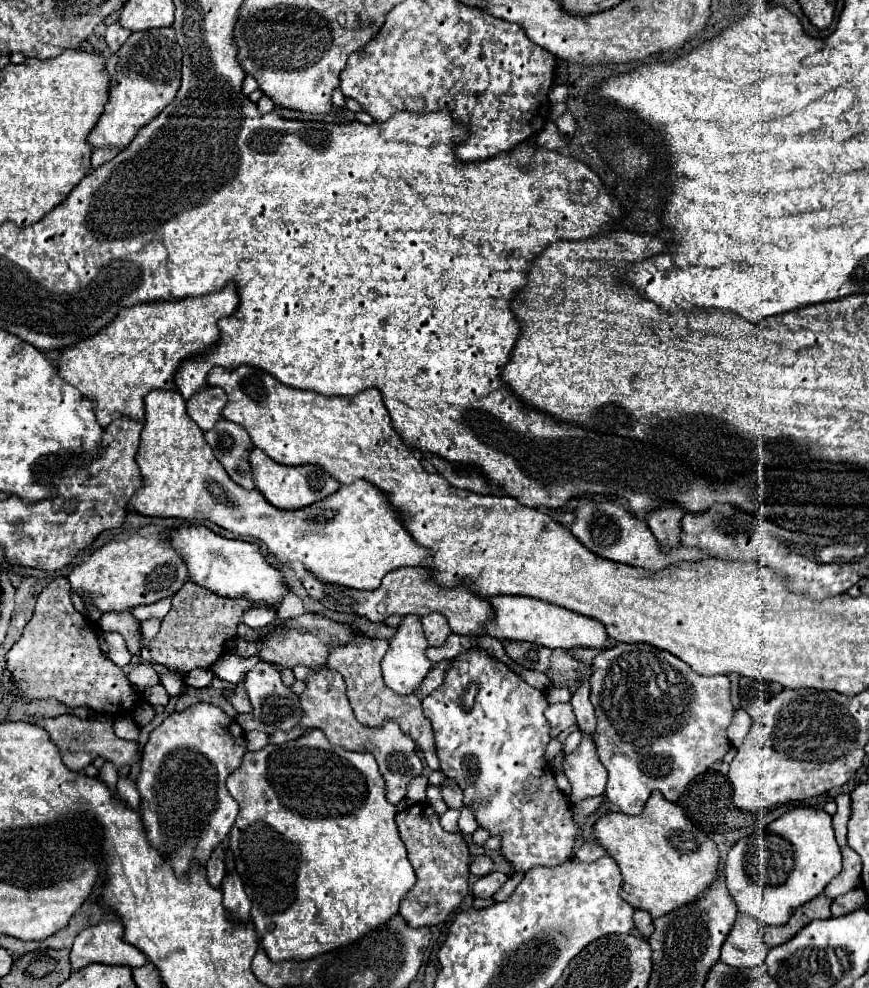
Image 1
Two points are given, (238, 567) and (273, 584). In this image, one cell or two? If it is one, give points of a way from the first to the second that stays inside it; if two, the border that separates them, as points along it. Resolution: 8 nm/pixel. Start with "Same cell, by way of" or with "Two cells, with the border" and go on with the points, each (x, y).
Same cell, by way of (258, 573)

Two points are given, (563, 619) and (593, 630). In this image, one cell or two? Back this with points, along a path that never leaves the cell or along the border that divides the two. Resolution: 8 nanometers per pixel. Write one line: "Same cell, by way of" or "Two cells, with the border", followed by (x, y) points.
Same cell, by way of (578, 627)

